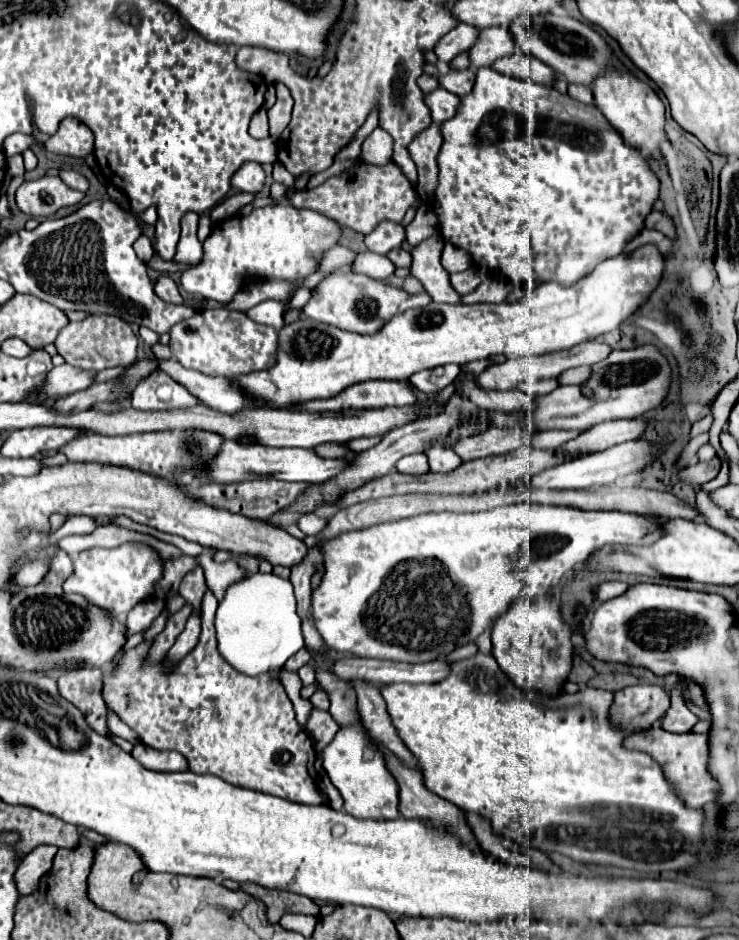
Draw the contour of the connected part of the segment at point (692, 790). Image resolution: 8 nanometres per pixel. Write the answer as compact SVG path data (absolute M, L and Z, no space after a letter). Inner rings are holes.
M648 728L636 732L634 736L628 736L628 740L624 740L624 746L630 750L640 750L640 752L648 752L662 768L666 780L672 784L674 792L678 794L678 798L688 806L688 808L702 808L708 802L716 802L718 796L718 784L716 780L710 778L708 770L706 770L706 762L708 762L708 734L672 734L672 732L664 732L662 728Z

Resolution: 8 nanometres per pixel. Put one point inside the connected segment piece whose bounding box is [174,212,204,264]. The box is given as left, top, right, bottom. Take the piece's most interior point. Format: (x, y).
(190, 250)

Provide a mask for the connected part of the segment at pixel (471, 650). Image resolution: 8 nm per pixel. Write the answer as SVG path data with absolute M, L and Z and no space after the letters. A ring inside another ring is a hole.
M471 642L464 646L457 647L453 652L444 656L443 659L453 662L453 661L462 660L464 658L469 658L470 656L473 656L478 652L479 649L476 646L476 644Z

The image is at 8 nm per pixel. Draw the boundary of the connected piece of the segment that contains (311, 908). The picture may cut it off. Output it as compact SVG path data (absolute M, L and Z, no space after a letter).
M244 884L242 890L248 892L250 896L254 896L256 900L264 902L264 906L266 906L266 918L268 918L270 924L276 924L282 918L284 912L310 914L314 918L320 916L318 904L312 902L310 898L306 898L306 896L288 894L288 892L276 892L276 890L260 888L258 884Z

